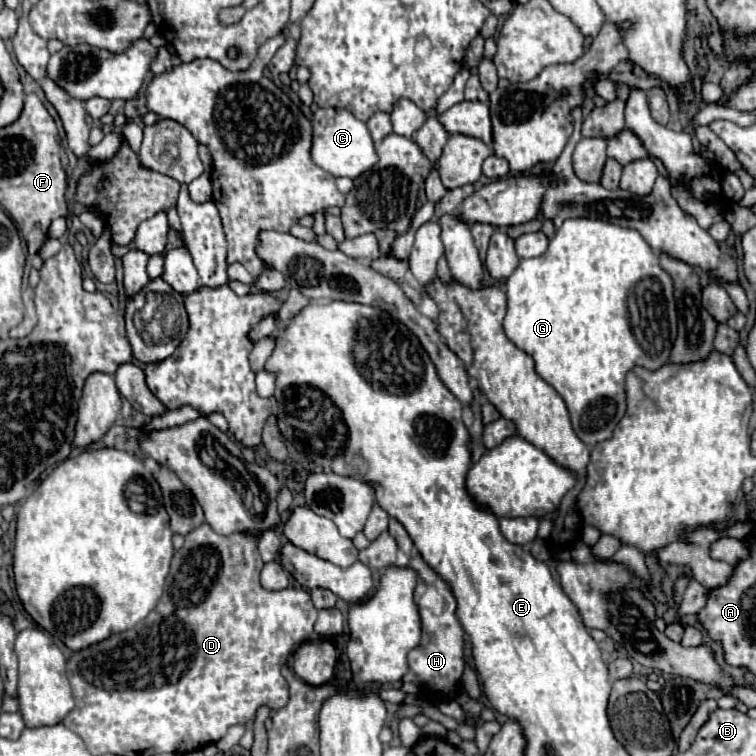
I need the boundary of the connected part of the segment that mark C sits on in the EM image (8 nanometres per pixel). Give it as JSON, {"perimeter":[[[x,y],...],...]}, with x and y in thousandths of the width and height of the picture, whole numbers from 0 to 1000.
{"perimeter":[[[421,143],[413,156],[413,212],[442,233],[471,235],[500,214],[489,175],[481,161],[476,161],[466,148],[452,143]]]}

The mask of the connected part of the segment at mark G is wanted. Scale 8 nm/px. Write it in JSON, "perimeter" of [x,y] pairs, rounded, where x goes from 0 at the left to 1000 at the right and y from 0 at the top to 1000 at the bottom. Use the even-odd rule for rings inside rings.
{"perimeter":[[[754,288],[735,304],[722,336],[685,349],[667,384],[672,394],[669,444],[704,471],[712,497],[746,526],[762,577],[778,590],[804,582],[828,545],[828,495],[841,484],[854,489],[878,484],[894,447],[892,370],[873,352],[865,331],[841,304],[780,288]]]}

